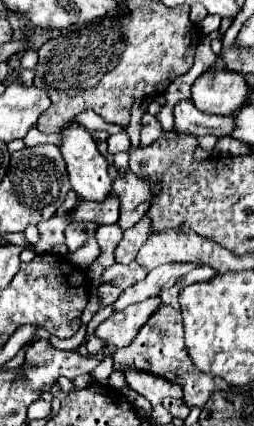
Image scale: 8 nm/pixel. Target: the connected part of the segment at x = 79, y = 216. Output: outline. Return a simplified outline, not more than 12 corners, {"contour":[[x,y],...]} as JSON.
{"contour":[[79,199],[69,223],[113,225],[119,219],[119,199]]}

